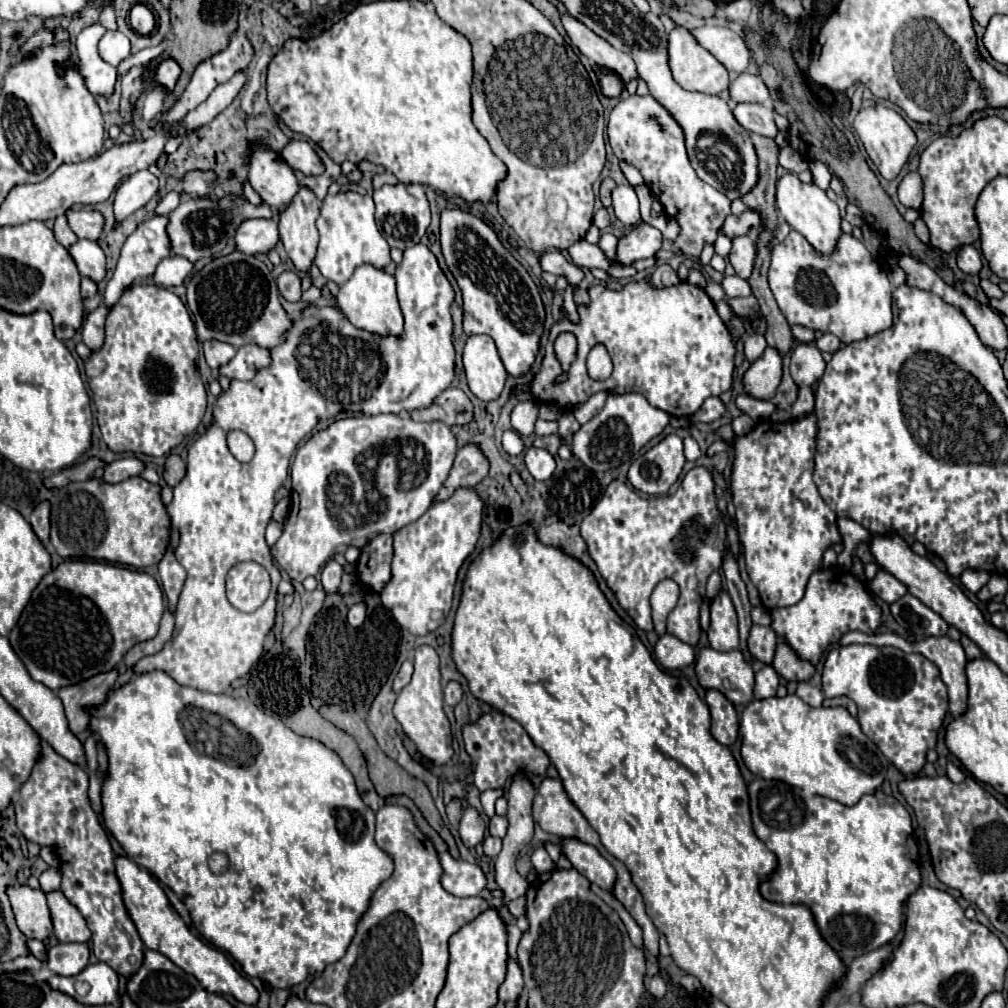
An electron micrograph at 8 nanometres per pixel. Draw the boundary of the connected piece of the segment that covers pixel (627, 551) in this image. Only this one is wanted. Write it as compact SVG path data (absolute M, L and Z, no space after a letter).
M691 468L675 494L657 498L641 498L627 484L613 480L601 502L581 522L581 538L603 580L617 596L619 606L641 630L654 629L649 596L655 584L663 578L675 580L681 588L681 596L667 616L667 634L693 648L697 646L701 638L699 610L705 598L707 576L721 568L727 550L727 524L717 508L715 482L707 468Z

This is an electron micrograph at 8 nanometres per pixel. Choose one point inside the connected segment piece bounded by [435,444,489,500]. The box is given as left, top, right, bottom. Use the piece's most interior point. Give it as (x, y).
(470, 467)

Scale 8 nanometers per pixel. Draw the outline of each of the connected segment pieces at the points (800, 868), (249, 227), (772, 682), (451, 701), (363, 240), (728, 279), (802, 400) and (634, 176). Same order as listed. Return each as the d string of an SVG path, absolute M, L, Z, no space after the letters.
M757 778L755 782L749 784L749 798L751 798L751 816L753 816L753 828L755 834L771 848L773 854L777 854L779 858L779 866L777 870L761 884L761 894L771 900L771 902L785 902L785 904L805 904L807 908L811 908L817 926L823 934L823 938L849 962L855 960L857 956L863 956L871 950L877 950L879 946L891 942L897 932L903 926L903 912L905 912L905 902L907 898L917 890L917 886L921 886L921 874L919 874L919 866L917 866L917 842L913 838L913 826L911 826L911 816L909 812L903 808L903 804L899 804L893 796L885 794L883 790L877 790L875 794L867 794L863 796L855 806L843 806L831 798L823 798L823 796L815 796L809 798L803 790L793 788L789 784L783 782L775 782L775 780L763 780Z
M279 216L269 218L269 220L243 220L239 228L235 230L235 248L245 254L257 254L257 252L269 252L277 240L277 222Z
M763 666L757 674L755 674L755 698L757 700L765 700L775 696L779 686L779 676L771 666Z
M451 680L451 682L445 686L443 692L445 692L445 704L449 704L449 706L455 706L455 704L461 700L461 694L463 694L461 684L455 682L455 680Z
M339 192L335 196L325 196L321 204L321 214L317 218L317 230L319 230L319 248L313 264L321 270L321 274L327 280L333 280L335 284L345 284L353 270L361 264L373 264L375 268L385 268L391 262L389 256L389 244L377 230L377 224L373 220L373 198L369 194L357 194L357 192Z
M725 276L721 282L727 298L735 298L735 296L749 296L751 288L747 284L747 280L739 278L739 276Z
M797 344L790 358L789 370L791 376L795 380L795 384L799 386L799 394L797 400L793 402L791 408L791 416L801 418L801 416L809 416L813 412L813 384L823 376L825 372L825 360L821 356L821 352L817 350L815 344Z
M621 162L621 170L623 170L623 174L627 176L627 180L629 180L631 186L641 186L641 184L643 184L643 176L641 176L641 172L639 172L637 168Z

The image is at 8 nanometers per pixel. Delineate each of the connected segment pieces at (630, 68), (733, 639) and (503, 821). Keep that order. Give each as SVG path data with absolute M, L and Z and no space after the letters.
M563 14L561 22L563 22L571 42L589 60L593 60L595 64L599 64L603 68L613 70L625 84L639 78L637 70L635 70L635 64L633 64L633 58L627 52L621 52L621 50L613 48L607 40L601 40L593 30L585 28L585 24L581 24L579 20L575 20L569 14Z
M721 590L711 602L711 628L707 632L707 638L711 648L719 652L729 652L739 648L737 614L725 590Z
M493 816L491 824L489 824L489 832L491 832L491 836L499 836L501 838L507 832L507 818Z

